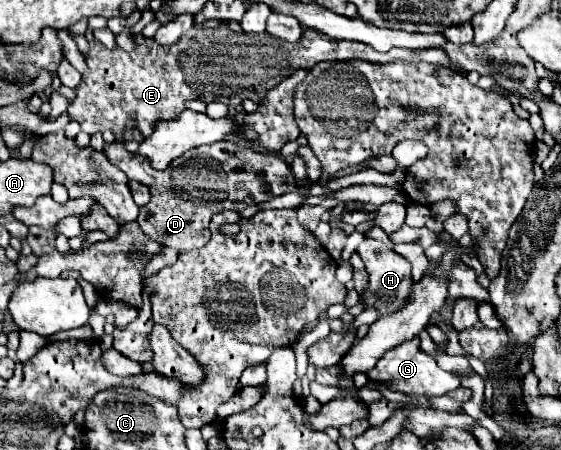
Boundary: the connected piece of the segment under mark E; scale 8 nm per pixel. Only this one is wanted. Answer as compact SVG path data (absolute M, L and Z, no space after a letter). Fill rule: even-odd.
M207 20L199 26L193 26L185 32L175 46L159 46L151 38L135 36L139 48L133 52L123 52L119 48L107 50L101 42L91 42L87 52L89 72L83 76L77 86L77 98L69 106L71 120L81 124L81 130L87 134L103 132L111 128L115 138L121 140L123 128L131 124L139 126L143 136L153 132L157 120L171 120L185 110L187 100L213 102L219 100L227 106L237 106L243 100L259 102L265 98L265 92L275 88L281 80L293 74L299 68L313 68L321 60L365 60L375 64L385 64L393 60L405 62L433 62L449 66L441 50L399 50L377 52L371 46L355 40L335 40L311 28L303 30L299 42L289 44L281 42L267 32L263 34L245 34L235 22Z

